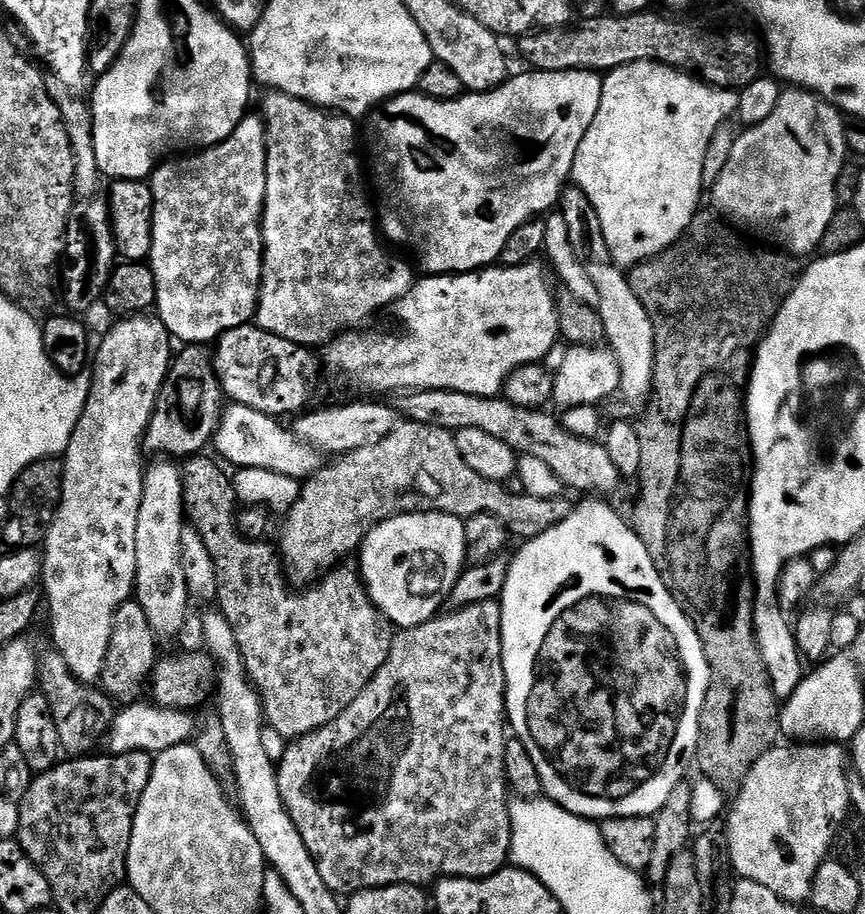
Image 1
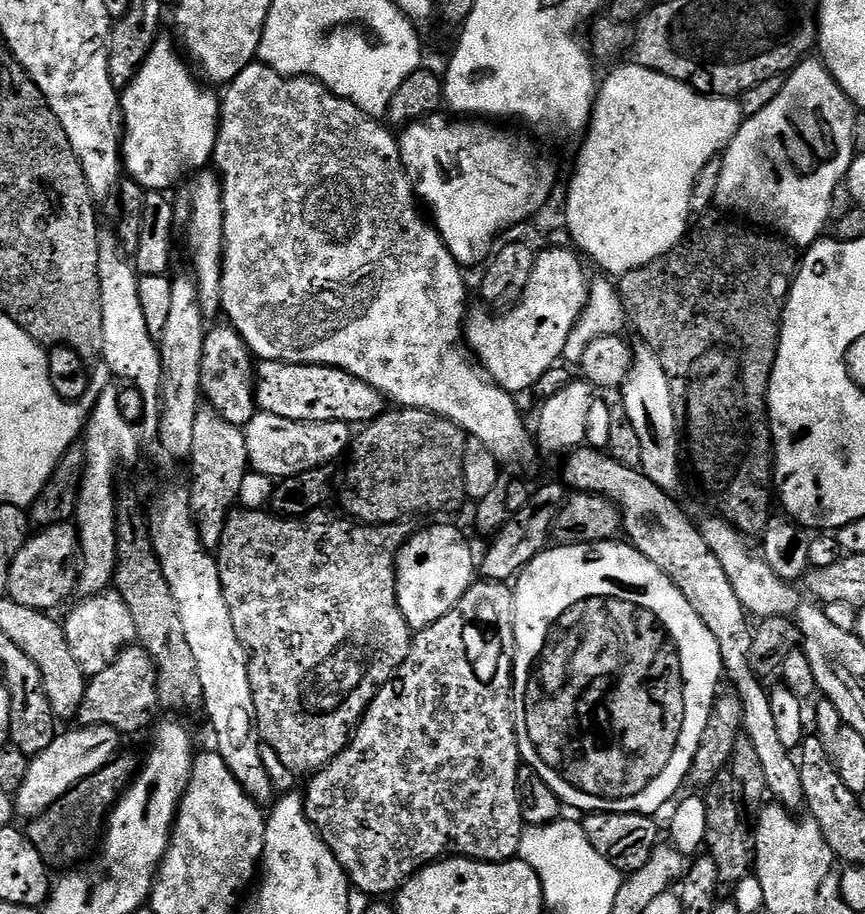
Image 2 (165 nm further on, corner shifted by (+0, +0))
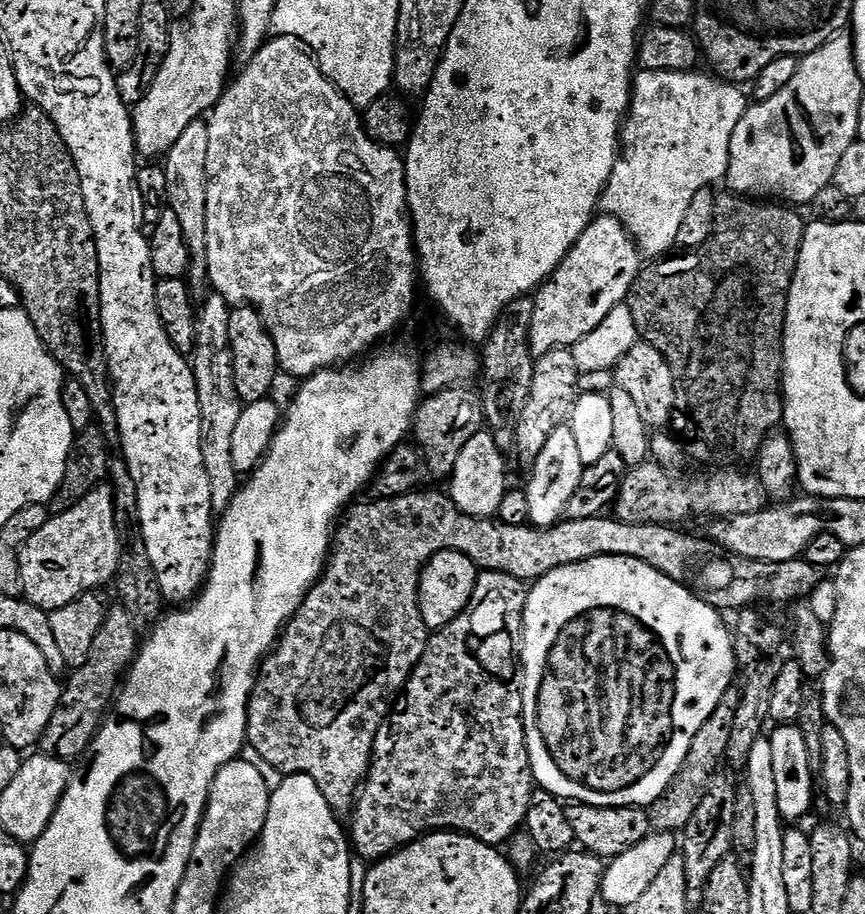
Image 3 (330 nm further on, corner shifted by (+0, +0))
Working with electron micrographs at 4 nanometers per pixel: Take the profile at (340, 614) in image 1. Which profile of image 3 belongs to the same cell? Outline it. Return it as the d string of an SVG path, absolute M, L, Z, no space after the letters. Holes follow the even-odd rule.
M424 491L379 498L373 504L357 503L347 513L348 521L346 516L335 533L334 547L324 573L288 621L275 649L264 657L248 703L247 743L250 748L280 774L301 772L314 778L318 790L322 790L322 798L326 798L337 814L351 813L372 764L376 735L428 648L430 629L420 613L420 575L439 552L461 552L475 562L477 569L510 574L525 582L541 580L562 566L586 562L590 558L634 558L666 574L666 578L678 582L721 614L739 613L749 606L759 605L756 604L759 600L773 600L785 606L804 602L822 583L821 569L803 558L777 564L744 560L718 550L711 539L702 540L688 532L680 532L684 530L670 524L631 524L601 514L577 520L565 518L553 528L534 528L531 523L507 525L499 518L468 516L458 510L452 497L443 491Z

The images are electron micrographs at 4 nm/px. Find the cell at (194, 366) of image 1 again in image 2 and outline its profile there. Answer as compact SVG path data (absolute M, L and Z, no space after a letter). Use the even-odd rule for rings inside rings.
M227 322L217 328L209 327L204 333L204 357L202 358L203 395L215 412L220 413L235 428L243 428L257 414L256 364L248 343L238 330Z

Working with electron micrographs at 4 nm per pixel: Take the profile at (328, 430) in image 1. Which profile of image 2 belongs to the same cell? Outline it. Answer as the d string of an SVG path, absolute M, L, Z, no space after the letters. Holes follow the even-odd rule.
M257 411L254 419L244 425L246 454L253 472L261 472L273 478L297 476L311 468L331 465L340 455L349 451L354 432L343 420L338 422L294 422L290 418L278 418L278 414Z

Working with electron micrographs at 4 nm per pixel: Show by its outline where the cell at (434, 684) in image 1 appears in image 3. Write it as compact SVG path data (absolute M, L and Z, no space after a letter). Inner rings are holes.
M481 571L476 578L476 588L472 592L472 605L465 608L458 618L454 618L444 628L439 629L429 639L428 648L412 677L404 685L402 695L395 701L387 721L376 735L372 747L372 764L368 768L367 777L356 797L356 803L350 813L350 844L355 855L365 862L375 862L392 855L398 848L405 848L422 836L437 830L445 832L463 832L465 836L473 836L493 846L504 846L511 841L517 832L524 828L524 819L530 806L530 798L534 791L532 767L528 757L528 747L524 737L524 682L520 667L520 645L524 631L524 607L528 601L529 589L525 581L501 572Z

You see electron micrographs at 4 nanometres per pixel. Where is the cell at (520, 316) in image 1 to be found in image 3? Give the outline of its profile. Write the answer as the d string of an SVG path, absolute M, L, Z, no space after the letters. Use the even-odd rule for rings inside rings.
M607 214L597 215L556 273L535 293L534 322L530 332L533 356L544 356L555 348L571 348L586 338L614 306L627 301L628 291L642 271L640 260L642 253L622 222Z

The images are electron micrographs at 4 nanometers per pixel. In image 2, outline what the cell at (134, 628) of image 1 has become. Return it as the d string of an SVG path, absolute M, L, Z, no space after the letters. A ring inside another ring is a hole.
M115 590L100 592L97 596L86 596L79 602L81 604L76 604L69 610L68 617L63 617L62 623L66 642L70 642L70 654L74 654L85 676L91 678L102 674L102 670L106 670L106 666L110 666L110 662L114 662L114 658L118 658L118 654L122 654L124 648L131 648L137 643L134 617L130 615L122 594Z

